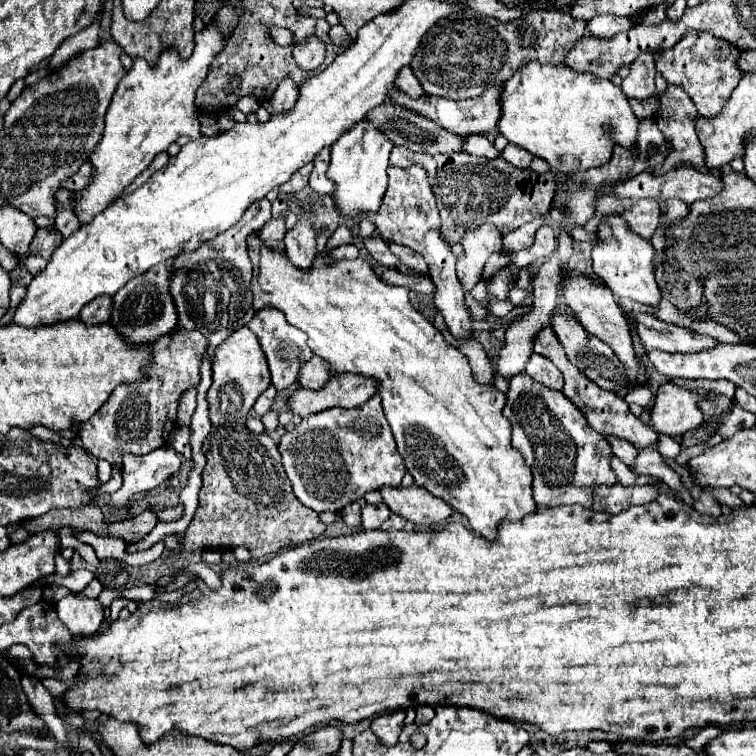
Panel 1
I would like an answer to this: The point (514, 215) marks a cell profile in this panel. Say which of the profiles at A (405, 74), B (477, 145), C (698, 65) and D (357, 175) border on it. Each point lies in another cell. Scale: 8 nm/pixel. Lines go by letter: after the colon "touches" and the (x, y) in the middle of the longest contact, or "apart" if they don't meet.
A: apart
B: touches (481, 156)
C: apart
D: touches (389, 156)

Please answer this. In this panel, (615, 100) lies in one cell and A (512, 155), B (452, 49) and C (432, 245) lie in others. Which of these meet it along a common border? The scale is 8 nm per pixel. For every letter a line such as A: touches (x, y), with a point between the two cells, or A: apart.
A: touches (522, 148)
B: touches (527, 64)
C: apart

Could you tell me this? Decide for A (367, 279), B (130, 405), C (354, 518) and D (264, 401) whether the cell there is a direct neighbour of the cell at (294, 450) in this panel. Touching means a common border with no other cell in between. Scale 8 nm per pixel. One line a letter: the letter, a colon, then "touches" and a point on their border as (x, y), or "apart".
A: touches (392, 432)
B: apart
C: touches (350, 503)
D: apart

